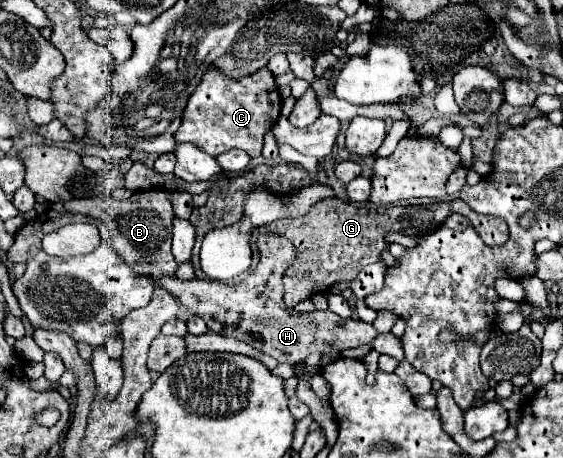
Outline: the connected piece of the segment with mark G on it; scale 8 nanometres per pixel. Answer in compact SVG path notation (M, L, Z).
M335 197L319 201L305 217L299 217L297 221L285 221L285 237L297 249L297 259L285 273L285 305L295 307L299 301L305 301L315 293L325 293L339 281L351 281L365 265L379 261L379 253L387 249L387 245L383 245L383 231L399 231L419 237L437 229L439 223L443 223L443 219L451 213L466 216L489 246L500 246L509 239L509 229L503 219L478 214L461 199L385 209L373 205L355 205Z

